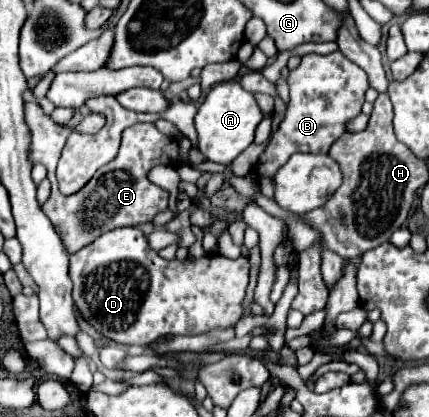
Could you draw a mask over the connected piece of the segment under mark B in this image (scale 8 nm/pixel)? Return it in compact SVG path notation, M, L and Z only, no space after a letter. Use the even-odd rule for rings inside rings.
M334 41L330 43L302 43L290 51L278 51L278 57L272 65L266 65L262 69L262 75L276 83L280 79L280 71L286 67L288 59L298 55L302 57L302 63L290 71L288 75L288 87L290 87L290 103L284 117L284 123L280 129L272 135L262 161L256 163L254 171L260 177L272 177L294 153L328 153L330 145L346 131L346 123L354 119L362 111L364 93L370 87L366 73L346 59L340 51L334 51ZM316 53L328 53L328 55L316 55Z

